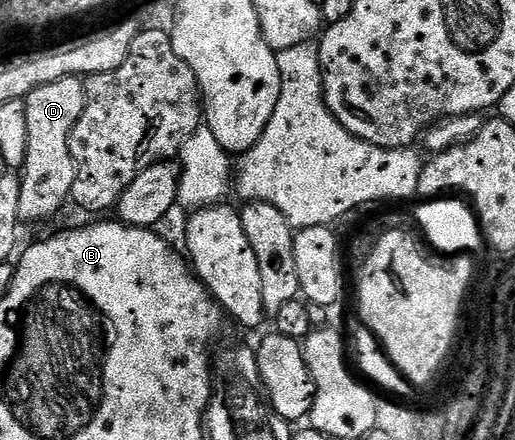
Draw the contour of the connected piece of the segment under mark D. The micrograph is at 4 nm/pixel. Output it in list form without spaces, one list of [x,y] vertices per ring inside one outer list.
[[[65,77],[56,79],[56,83],[44,83],[44,87],[36,87],[27,97],[26,114],[28,115],[28,155],[20,170],[20,207],[19,222],[46,221],[60,212],[70,201],[72,183],[76,179],[74,160],[70,154],[70,132],[76,127],[80,115],[86,106],[86,87],[81,77]]]

